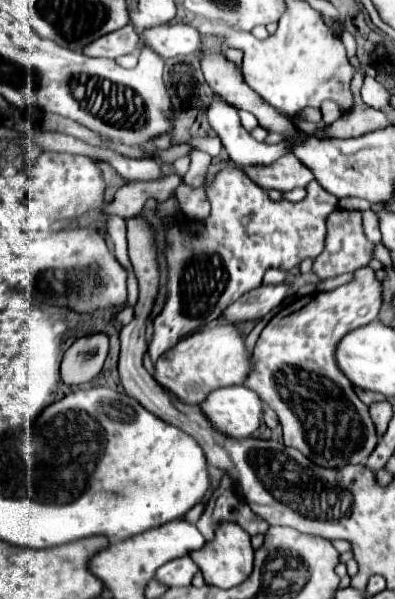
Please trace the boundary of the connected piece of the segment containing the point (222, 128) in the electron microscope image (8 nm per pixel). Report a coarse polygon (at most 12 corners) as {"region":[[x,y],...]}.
{"region":[[214,94],[210,128],[230,160],[270,164],[290,154],[294,140],[276,146],[256,142],[240,124],[238,110]]}

